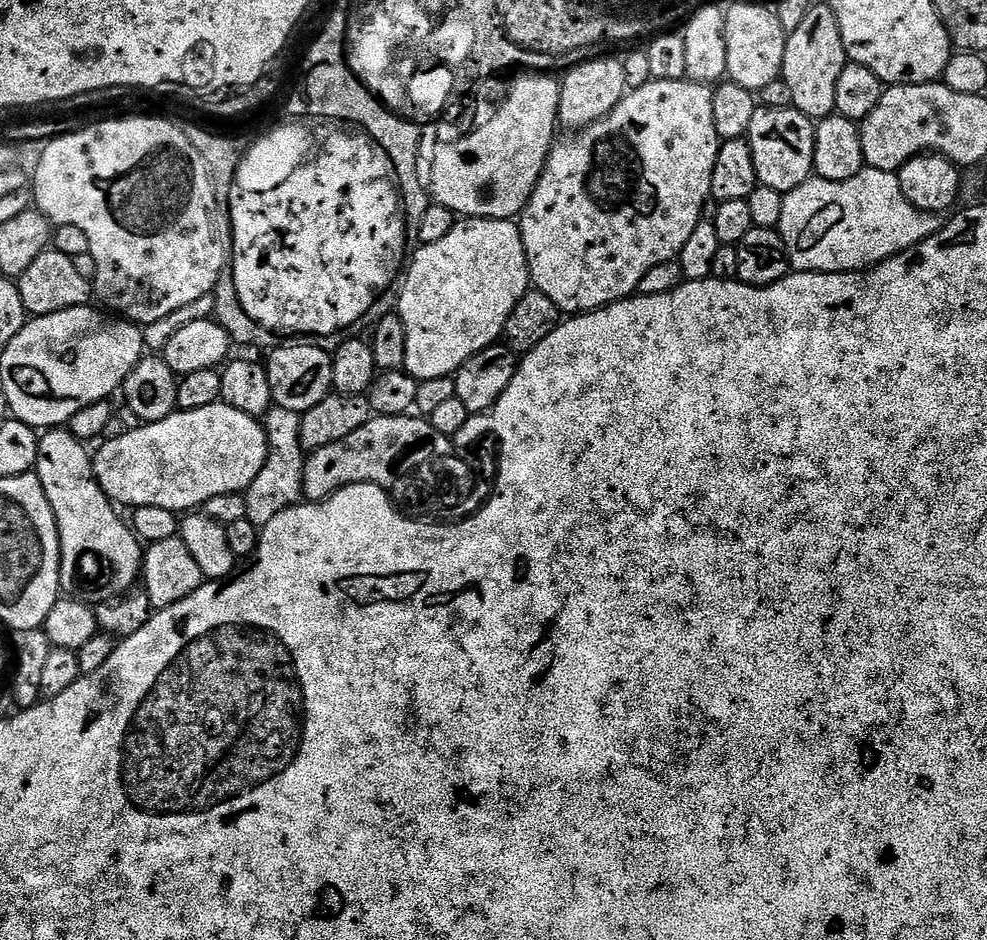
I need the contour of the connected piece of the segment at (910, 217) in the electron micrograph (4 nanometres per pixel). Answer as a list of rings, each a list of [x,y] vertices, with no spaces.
[[[863,167],[858,174],[854,174],[845,180],[822,180],[819,178],[809,178],[803,180],[796,188],[783,193],[781,202],[781,216],[778,225],[780,238],[784,243],[784,253],[788,256],[788,263],[797,272],[862,272],[876,267],[883,260],[889,260],[892,256],[897,256],[900,252],[905,252],[913,248],[915,244],[920,244],[933,232],[937,231],[937,217],[930,212],[921,212],[906,199],[900,189],[900,182],[896,172],[883,172],[877,168]]]

